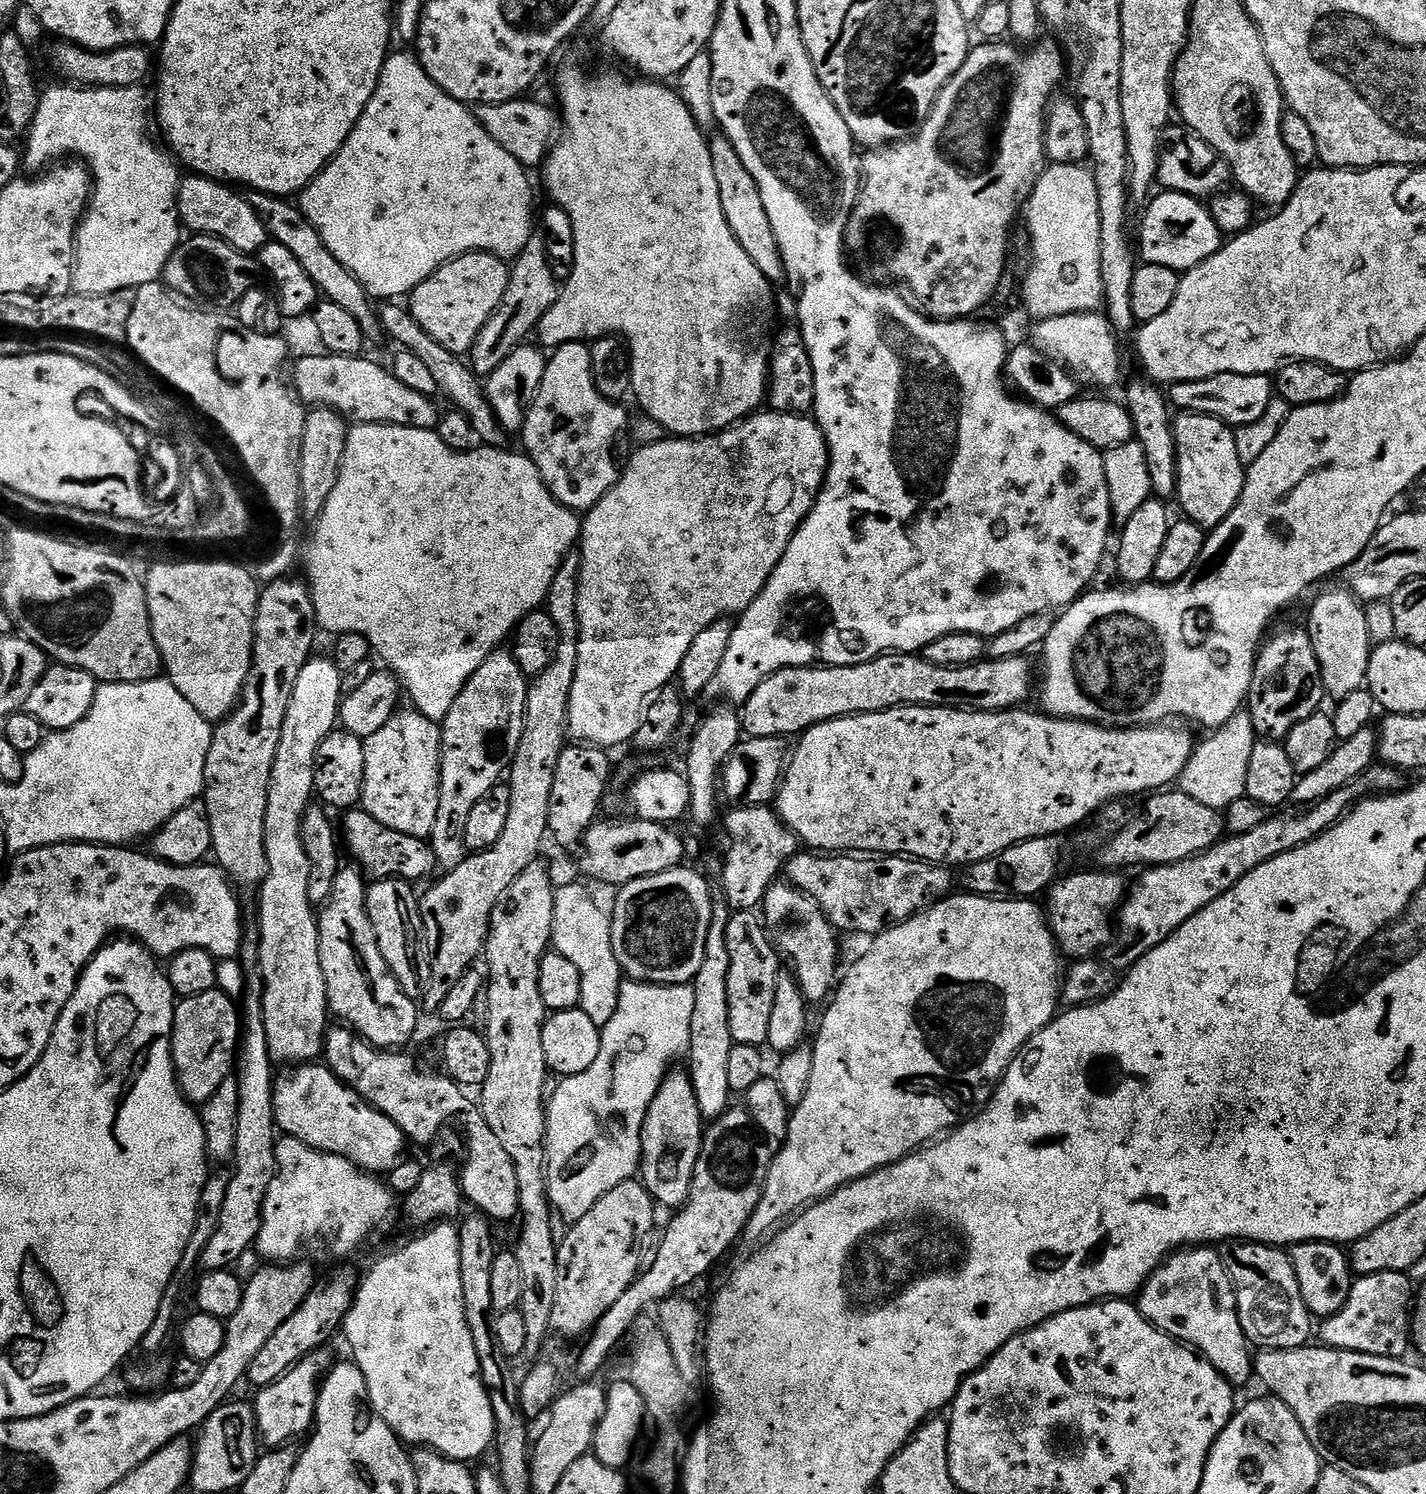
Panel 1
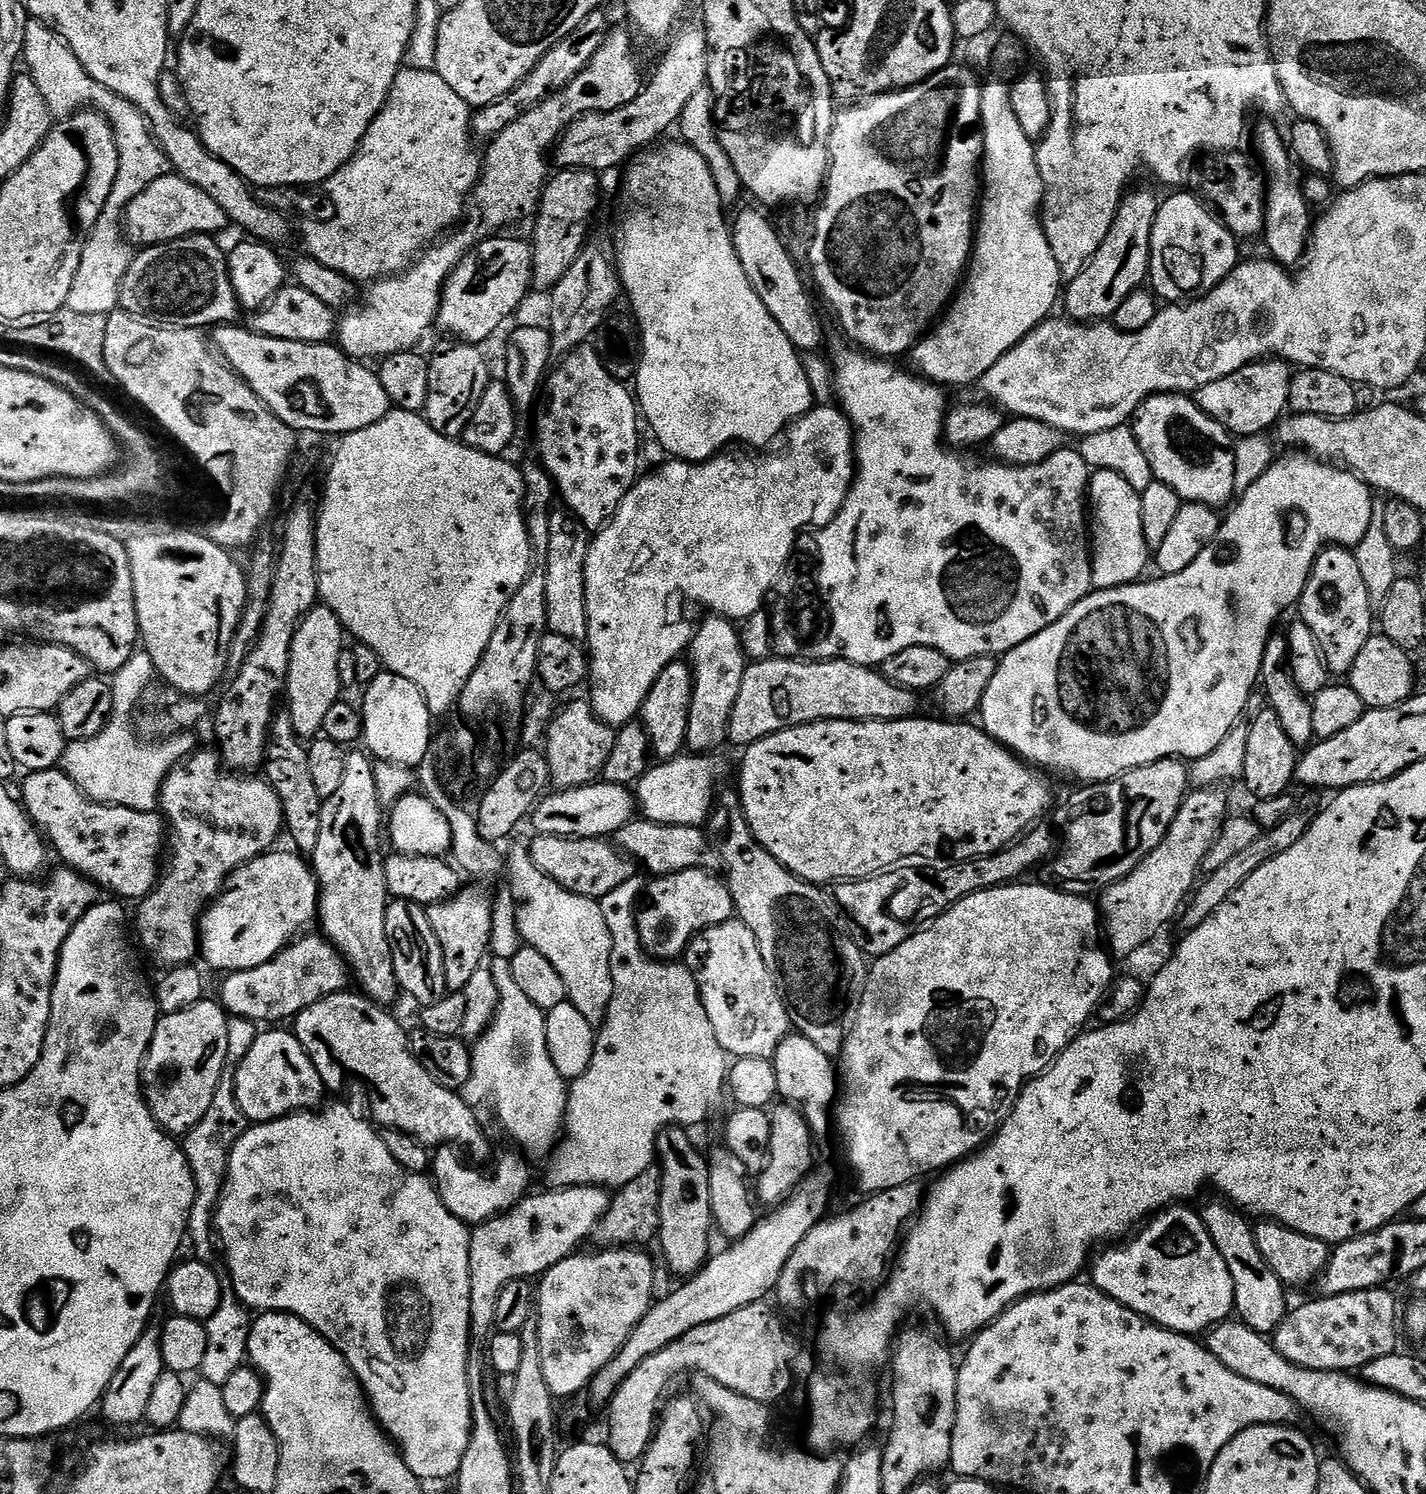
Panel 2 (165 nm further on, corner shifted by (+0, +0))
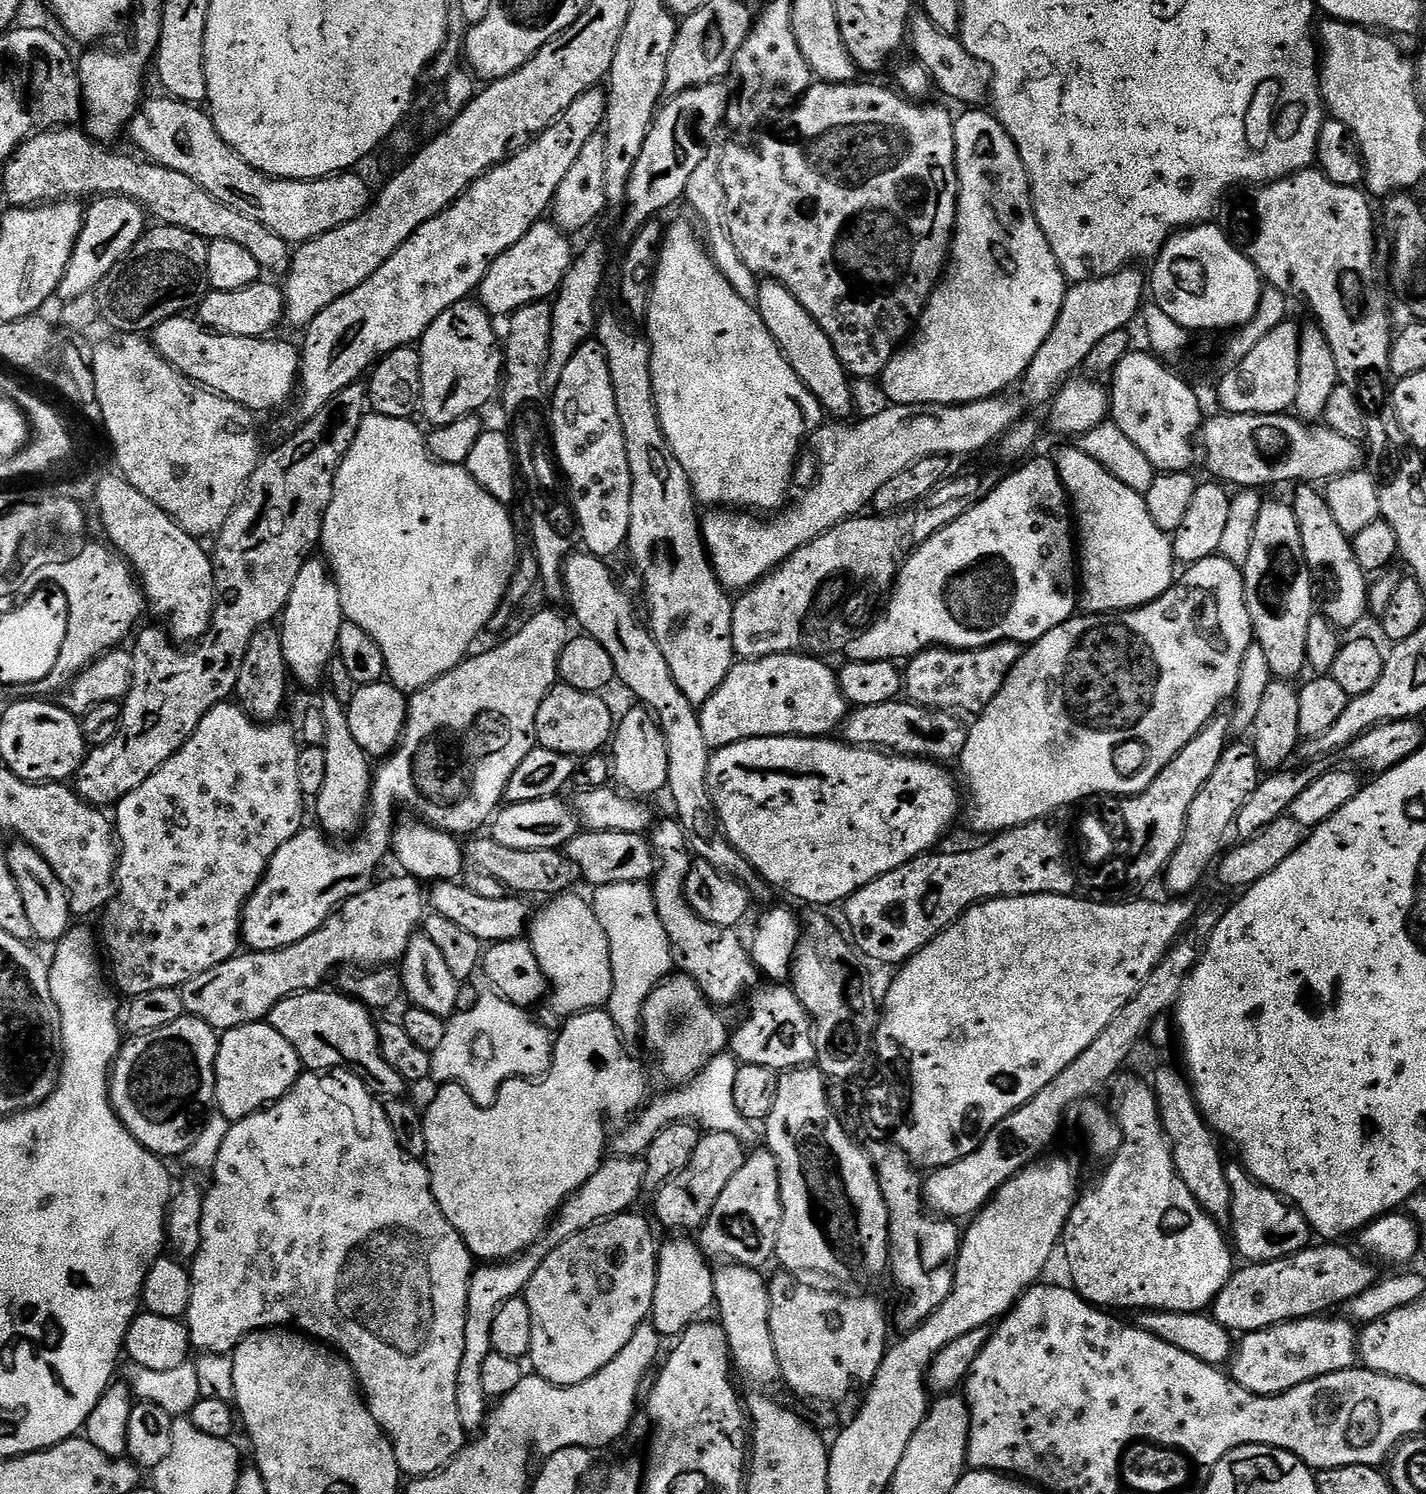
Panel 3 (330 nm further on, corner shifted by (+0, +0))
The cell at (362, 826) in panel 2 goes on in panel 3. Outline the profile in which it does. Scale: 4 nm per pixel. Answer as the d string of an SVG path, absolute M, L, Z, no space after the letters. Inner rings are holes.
M325 696L324 701L319 701L318 707L324 715L326 726L326 738L322 745L326 754L326 786L322 786L322 790L314 797L316 816L320 819L319 827L329 837L352 838L361 831L370 811L374 764L362 746L358 746L358 741L350 730L347 707L341 704L337 696Z

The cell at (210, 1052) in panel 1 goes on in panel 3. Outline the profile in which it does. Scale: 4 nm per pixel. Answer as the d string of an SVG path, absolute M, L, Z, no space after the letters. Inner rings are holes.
M185 1014L162 1030L132 1036L110 1069L108 1098L126 1130L156 1156L183 1157L194 1146L216 1103L216 1059L220 1036L206 1022Z

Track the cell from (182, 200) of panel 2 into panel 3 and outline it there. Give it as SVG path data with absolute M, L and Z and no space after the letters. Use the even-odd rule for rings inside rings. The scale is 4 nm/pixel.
M100 196L93 199L87 205L84 225L78 234L74 254L60 283L59 299L67 302L89 295L102 282L102 278L106 278L106 274L114 270L118 261L127 256L128 251L144 237L150 224L147 219L149 217L144 205L128 196Z

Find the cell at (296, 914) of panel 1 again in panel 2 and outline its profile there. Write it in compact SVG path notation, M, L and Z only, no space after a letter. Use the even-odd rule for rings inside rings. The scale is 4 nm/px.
M317 606L308 612L294 634L294 642L290 646L286 710L290 714L294 730L301 738L319 737L330 706L334 706L337 700L341 699L338 658L346 650L344 640L346 641L346 633L340 625L340 619L323 606Z

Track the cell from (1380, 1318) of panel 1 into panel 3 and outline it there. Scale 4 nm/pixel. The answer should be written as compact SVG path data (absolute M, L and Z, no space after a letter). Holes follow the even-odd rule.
M1321 1314L1243 1333L1230 1361L1230 1375L1238 1386L1254 1394L1277 1396L1294 1390L1294 1386L1357 1367L1357 1364L1357 1325L1340 1314Z

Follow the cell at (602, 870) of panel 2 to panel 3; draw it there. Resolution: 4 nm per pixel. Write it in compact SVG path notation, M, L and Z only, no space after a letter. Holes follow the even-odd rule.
M491 838L484 840L472 840L463 845L467 863L477 869L477 873L496 879L504 885L509 893L519 894L524 898L532 896L544 896L543 898L555 898L567 893L572 883L577 883L578 873L574 862L567 855L562 854L561 849L544 850L510 850L510 846L502 846Z

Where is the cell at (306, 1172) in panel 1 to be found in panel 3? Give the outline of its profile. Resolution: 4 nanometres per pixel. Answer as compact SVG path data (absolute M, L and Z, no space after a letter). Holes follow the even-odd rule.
M301 1071L292 1089L282 1099L231 1125L210 1177L213 1184L207 1185L202 1206L202 1242L190 1264L192 1293L186 1323L193 1349L204 1354L231 1354L245 1336L261 1328L287 1326L299 1330L331 1346L347 1360L356 1373L369 1410L392 1444L396 1461L405 1477L432 1476L446 1468L466 1443L464 1427L462 1422L458 1422L458 1401L454 1389L458 1386L458 1366L462 1366L462 1350L466 1346L466 1298L474 1271L474 1257L458 1230L454 1230L446 1214L442 1214L432 1193L427 1163L406 1154L396 1131L390 1126L385 1105L353 1072Z

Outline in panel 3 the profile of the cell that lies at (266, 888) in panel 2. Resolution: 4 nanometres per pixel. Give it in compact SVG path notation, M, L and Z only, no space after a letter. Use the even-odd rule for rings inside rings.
M536 612L505 644L500 644L497 648L490 649L489 652L478 653L479 651L477 651L475 654L469 655L468 659L463 660L453 672L447 672L442 678L430 682L430 686L426 686L422 691L411 693L410 699L407 701L408 717L407 724L404 727L403 739L396 750L381 763L385 764L381 768L379 765L375 769L372 777L372 802L366 817L366 823L362 828L362 834L357 835L351 842L345 843L348 844L345 848L335 848L332 845L335 843L316 826L313 826L313 828L305 826L301 828L298 834L294 834L294 838L290 838L290 842L286 842L286 846L282 846L282 850L278 850L278 854L274 854L263 880L260 881L260 885L256 887L254 894L244 904L240 921L240 934L243 943L254 952L277 952L294 942L302 942L302 938L314 934L314 930L318 930L322 926L322 922L326 922L326 918L331 912L336 911L345 900L354 898L354 894L362 894L362 890L371 888L378 879L376 871L379 870L380 863L386 858L389 859L390 856L394 825L397 823L396 804L405 804L406 807L413 808L420 815L417 817L423 818L429 825L444 832L453 834L472 832L475 828L482 827L484 823L485 827L493 819L497 809L501 807L504 791L510 782L510 777L514 775L514 770L518 770L522 758L526 758L526 754L530 754L530 750L537 747L536 719L538 718L538 708L542 706L542 702L550 694L552 687L558 683L558 662L562 650L568 645L569 639L568 624L558 613Z

